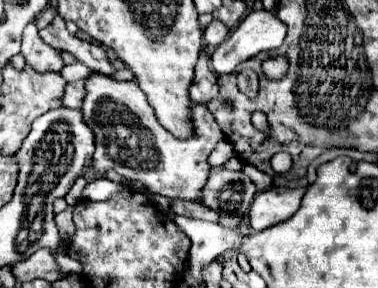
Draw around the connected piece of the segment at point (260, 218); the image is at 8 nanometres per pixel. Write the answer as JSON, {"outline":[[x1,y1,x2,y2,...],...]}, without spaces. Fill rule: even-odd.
{"outline":[[270,187,266,191,256,193,248,213,254,231,262,231,280,221,290,219,298,211,304,191,306,191,304,187,296,187,296,189]]}

